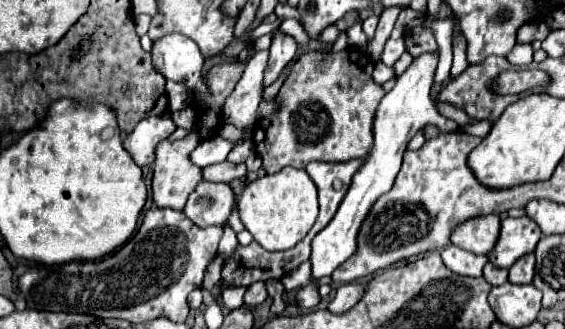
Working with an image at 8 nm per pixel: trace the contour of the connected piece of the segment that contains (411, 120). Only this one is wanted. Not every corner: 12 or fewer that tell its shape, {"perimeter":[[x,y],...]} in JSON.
{"perimeter":[[439,51],[413,59],[377,107],[369,161],[313,239],[313,275],[355,251],[371,203],[391,189],[411,137],[431,121]]}

